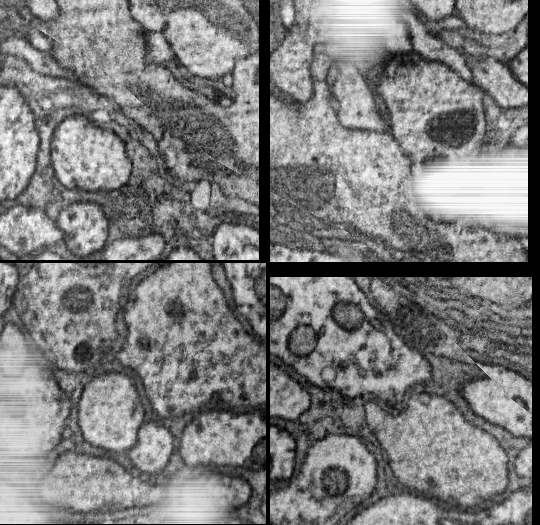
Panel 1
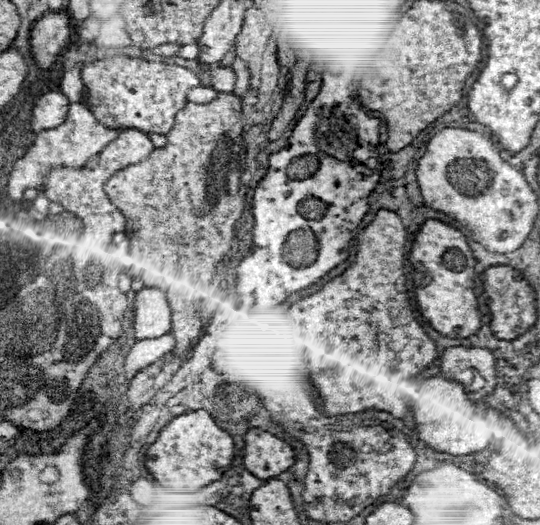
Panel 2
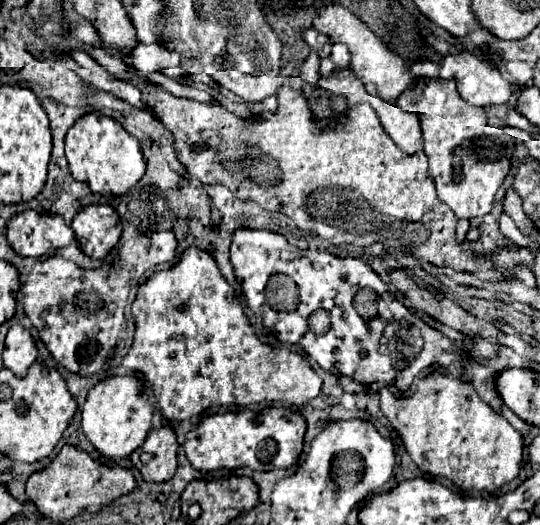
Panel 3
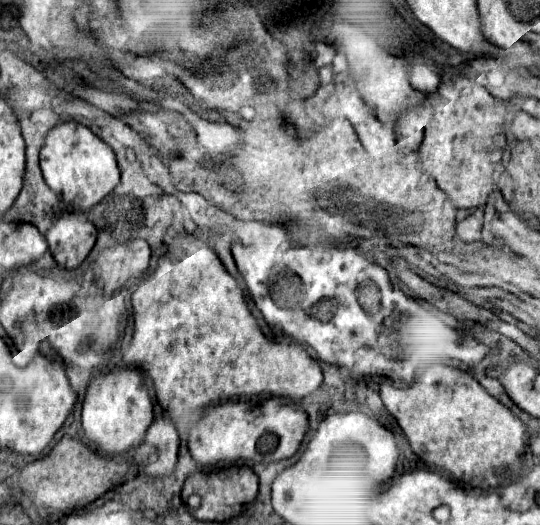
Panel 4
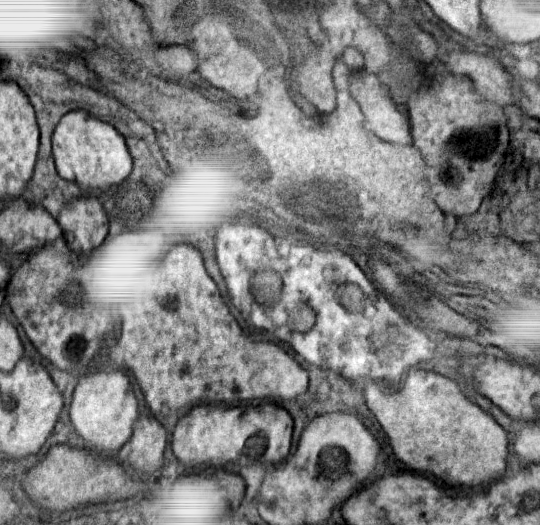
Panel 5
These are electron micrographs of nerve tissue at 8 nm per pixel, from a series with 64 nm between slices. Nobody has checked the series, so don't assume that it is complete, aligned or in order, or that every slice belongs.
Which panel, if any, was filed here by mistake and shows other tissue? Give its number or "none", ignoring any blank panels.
none

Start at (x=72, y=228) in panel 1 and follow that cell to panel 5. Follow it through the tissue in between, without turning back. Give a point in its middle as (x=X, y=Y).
(x=85, y=222)

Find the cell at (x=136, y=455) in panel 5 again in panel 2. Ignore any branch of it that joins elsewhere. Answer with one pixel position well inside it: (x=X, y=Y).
(x=460, y=362)

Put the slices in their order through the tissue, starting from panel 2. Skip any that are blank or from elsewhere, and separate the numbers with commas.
2, 4, 3, 5, 1

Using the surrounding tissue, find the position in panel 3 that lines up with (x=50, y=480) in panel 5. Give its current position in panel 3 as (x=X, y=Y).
(x=63, y=482)

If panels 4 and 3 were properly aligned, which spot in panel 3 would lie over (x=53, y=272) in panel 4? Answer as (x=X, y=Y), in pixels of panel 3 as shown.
(x=79, y=265)

